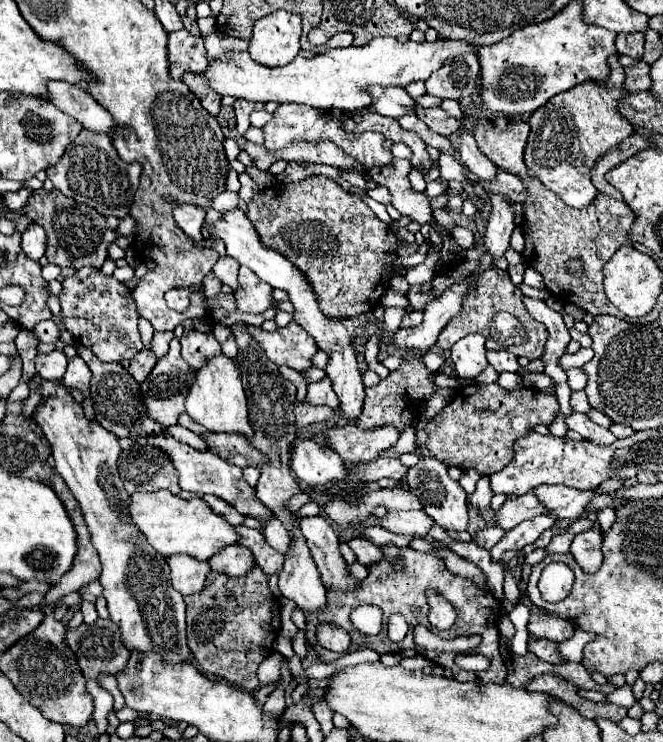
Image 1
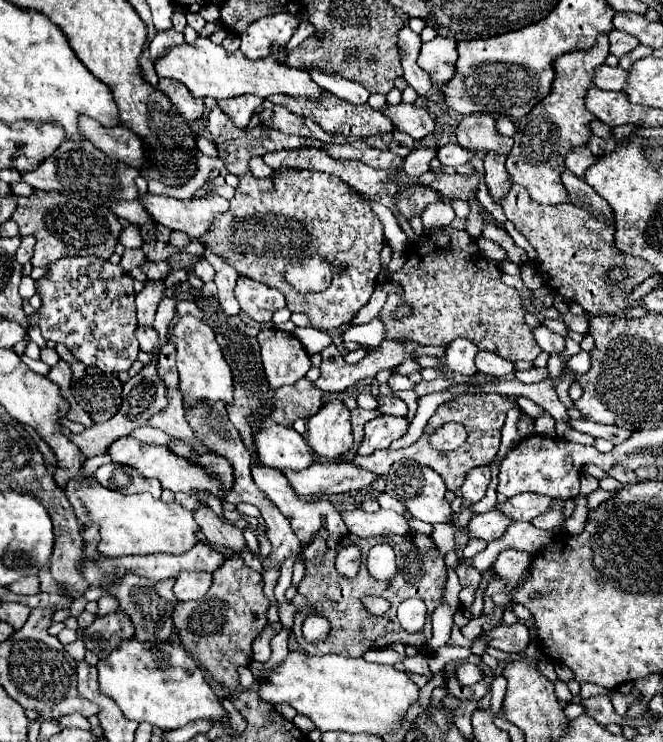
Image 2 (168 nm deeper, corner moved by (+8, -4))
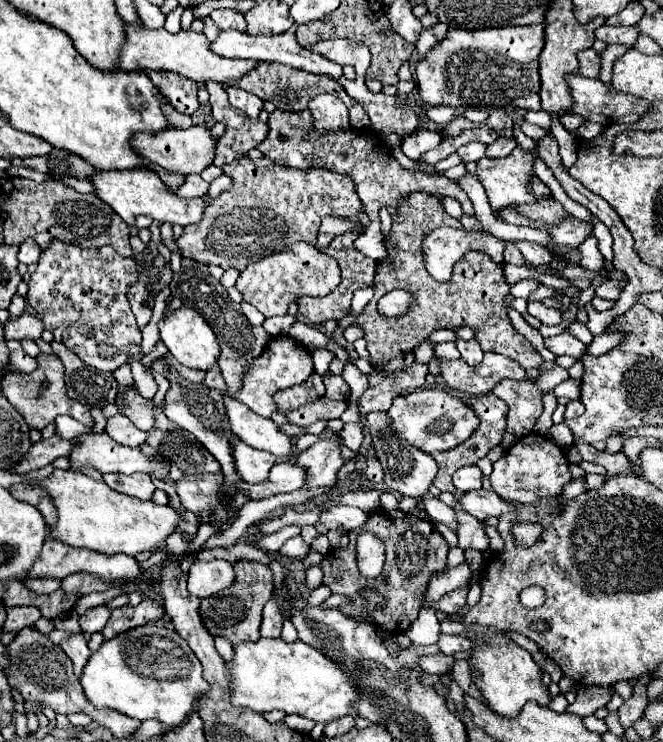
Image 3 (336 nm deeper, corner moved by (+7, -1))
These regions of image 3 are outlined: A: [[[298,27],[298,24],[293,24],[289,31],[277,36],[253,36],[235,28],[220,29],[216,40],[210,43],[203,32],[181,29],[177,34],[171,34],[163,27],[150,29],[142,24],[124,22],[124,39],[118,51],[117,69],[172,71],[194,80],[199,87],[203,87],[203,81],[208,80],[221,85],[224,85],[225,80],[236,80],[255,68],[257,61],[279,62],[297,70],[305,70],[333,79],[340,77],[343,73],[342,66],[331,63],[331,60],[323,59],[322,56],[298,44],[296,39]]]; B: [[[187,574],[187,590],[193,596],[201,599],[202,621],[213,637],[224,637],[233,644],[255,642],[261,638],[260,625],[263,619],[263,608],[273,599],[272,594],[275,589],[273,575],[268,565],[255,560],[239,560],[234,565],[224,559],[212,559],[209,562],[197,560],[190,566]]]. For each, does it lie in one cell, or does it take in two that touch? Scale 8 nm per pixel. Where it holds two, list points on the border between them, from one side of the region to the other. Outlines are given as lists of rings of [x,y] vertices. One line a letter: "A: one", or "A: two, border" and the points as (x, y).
A: two, border (210, 43), (208, 47), (224, 57), (251, 58), (256, 61)
B: two, border (234, 565), (235, 576), (233, 583), (225, 590), (201, 599)

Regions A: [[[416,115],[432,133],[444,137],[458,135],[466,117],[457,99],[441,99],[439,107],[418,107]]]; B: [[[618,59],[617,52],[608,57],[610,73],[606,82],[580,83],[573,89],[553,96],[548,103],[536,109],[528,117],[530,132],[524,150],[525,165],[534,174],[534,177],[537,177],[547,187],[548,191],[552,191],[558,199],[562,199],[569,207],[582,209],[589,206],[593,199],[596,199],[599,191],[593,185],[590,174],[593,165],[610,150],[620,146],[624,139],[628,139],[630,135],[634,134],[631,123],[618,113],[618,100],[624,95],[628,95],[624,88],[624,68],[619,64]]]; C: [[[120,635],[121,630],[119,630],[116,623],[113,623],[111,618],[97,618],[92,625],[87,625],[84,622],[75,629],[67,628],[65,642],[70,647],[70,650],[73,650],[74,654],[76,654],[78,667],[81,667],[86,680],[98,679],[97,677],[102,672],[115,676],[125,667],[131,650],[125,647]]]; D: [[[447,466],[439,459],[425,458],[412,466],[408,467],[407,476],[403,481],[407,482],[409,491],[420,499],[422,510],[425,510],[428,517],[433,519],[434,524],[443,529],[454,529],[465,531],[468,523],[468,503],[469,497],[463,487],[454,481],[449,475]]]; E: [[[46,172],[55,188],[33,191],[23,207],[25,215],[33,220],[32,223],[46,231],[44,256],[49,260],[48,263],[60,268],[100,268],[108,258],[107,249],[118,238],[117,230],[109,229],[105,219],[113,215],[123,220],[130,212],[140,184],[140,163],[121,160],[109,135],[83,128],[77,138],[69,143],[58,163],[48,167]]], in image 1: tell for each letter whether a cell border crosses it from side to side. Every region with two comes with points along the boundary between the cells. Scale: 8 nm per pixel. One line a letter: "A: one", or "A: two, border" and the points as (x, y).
A: two, border (438, 107), (450, 115), (461, 121)
B: one
C: one
D: one
E: two, border (54, 189), (57, 188), (66, 196), (94, 208), (106, 217)

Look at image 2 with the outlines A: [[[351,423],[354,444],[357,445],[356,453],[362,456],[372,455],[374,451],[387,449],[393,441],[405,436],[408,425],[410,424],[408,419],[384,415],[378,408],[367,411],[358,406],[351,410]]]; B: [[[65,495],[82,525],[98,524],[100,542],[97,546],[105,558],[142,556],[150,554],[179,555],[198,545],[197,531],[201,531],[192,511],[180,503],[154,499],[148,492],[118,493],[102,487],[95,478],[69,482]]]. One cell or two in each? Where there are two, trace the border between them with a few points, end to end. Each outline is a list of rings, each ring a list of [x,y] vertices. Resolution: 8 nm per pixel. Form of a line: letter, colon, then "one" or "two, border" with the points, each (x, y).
A: two, border (383, 415), (372, 418), (363, 427), (363, 436), (357, 445)
B: one

